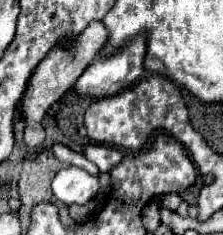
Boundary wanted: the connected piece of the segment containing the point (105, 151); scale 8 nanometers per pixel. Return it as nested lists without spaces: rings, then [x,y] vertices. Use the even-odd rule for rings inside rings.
[[[91,144],[83,152],[91,162],[99,166],[101,172],[109,172],[111,168],[119,166],[123,162],[123,152],[113,146],[101,146],[101,144]]]

